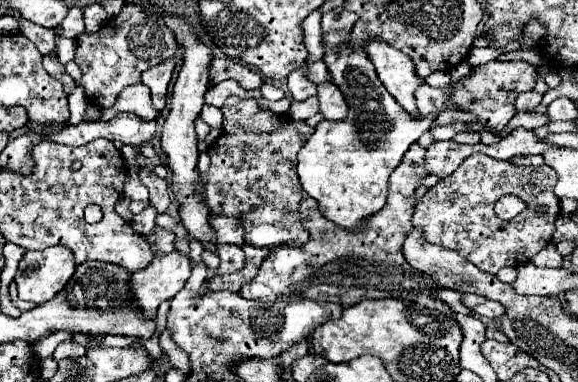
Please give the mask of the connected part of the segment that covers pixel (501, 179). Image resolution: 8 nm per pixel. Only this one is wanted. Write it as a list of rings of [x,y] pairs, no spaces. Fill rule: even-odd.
[[[474,153],[418,201],[412,225],[424,231],[428,243],[454,249],[478,269],[496,275],[502,267],[528,263],[552,241],[554,221],[560,215],[560,199],[554,195],[556,179],[556,171],[548,165],[516,167],[508,161]],[[502,195],[516,195],[526,203],[526,209],[512,221],[502,221],[494,213],[494,203]],[[538,205],[546,205],[546,215],[536,215]]]

